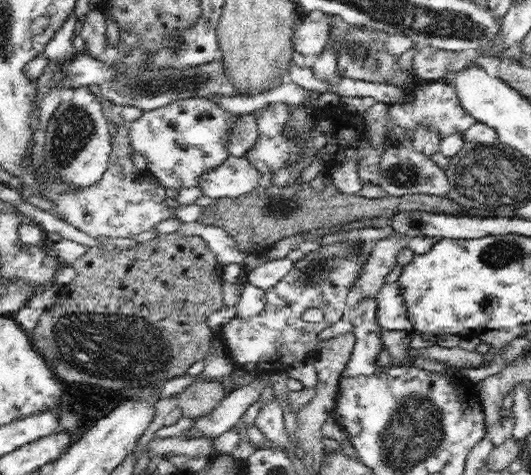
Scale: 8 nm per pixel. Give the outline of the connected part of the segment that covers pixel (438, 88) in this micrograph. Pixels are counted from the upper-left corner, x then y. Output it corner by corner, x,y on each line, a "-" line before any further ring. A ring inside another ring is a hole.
445,79
430,81
429,84
422,85
417,91
412,91
413,98
409,102
390,104
388,116
390,116
394,126
404,128
406,136
413,135
413,129
418,124
432,126
434,130
438,130
440,137
451,133
463,134
464,131
472,127
477,121
461,106
455,90
456,87

